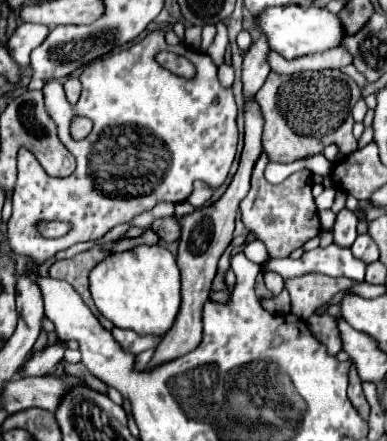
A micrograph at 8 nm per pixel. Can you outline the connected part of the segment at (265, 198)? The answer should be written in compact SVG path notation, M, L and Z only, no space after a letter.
M262 152L252 172L252 188L240 202L240 212L244 226L256 240L264 242L268 254L272 258L286 258L290 252L294 252L320 232L318 210L312 198L312 172L298 170L290 174L290 180L284 180L282 184L270 184L264 178L264 168L268 162L270 158Z

